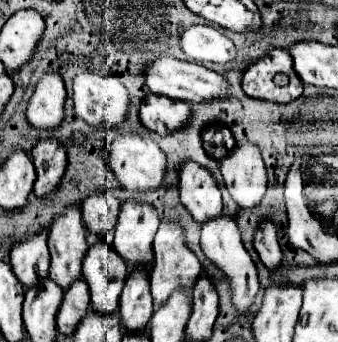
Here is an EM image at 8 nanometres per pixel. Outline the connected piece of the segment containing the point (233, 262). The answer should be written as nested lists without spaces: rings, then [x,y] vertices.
[[[226,210],[216,218],[208,218],[202,224],[200,246],[202,246],[204,254],[212,262],[216,262],[222,276],[226,280],[230,280],[230,284],[232,284],[232,300],[234,300],[234,306],[238,308],[238,312],[248,310],[248,306],[254,302],[254,296],[258,292],[258,272],[256,272],[256,266],[254,266],[250,254],[246,252],[246,248],[242,244],[242,234],[240,234],[236,218],[230,216]]]

